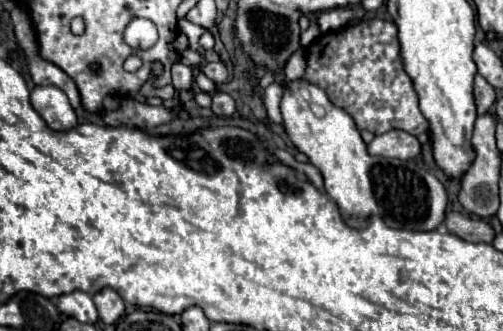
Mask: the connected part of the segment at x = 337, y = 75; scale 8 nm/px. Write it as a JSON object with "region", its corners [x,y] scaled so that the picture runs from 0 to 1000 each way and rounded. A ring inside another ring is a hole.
{"region":[[[722,54],[714,73],[698,73],[650,103],[638,103],[610,151],[606,151],[606,224],[598,242],[642,266],[654,302],[682,326],[710,375],[714,393],[734,393],[742,405],[765,405],[773,393],[805,393],[813,405],[833,411],[849,399],[849,363],[841,356],[829,308],[829,284],[821,272],[817,236],[805,224],[797,175],[793,175],[793,121],[789,121],[789,79],[773,60],[753,54]]]}

